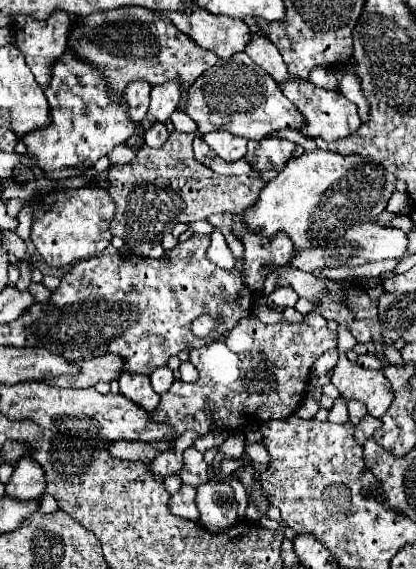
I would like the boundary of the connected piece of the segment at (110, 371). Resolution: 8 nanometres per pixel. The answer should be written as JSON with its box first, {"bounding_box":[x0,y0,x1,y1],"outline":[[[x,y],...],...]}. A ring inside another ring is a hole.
{"bounding_box":[50,354,124,388],"outline":[[[104,354],[90,360],[82,360],[78,364],[80,364],[78,374],[50,380],[50,384],[58,384],[62,388],[90,388],[96,382],[116,380],[124,370],[124,358],[120,358],[118,354]]]}

